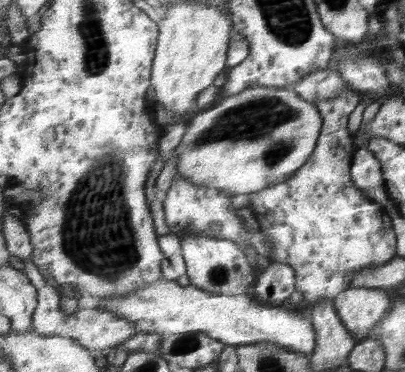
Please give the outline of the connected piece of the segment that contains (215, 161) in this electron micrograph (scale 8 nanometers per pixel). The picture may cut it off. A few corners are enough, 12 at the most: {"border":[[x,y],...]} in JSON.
{"border":[[256,87],[199,110],[179,176],[250,195],[313,158],[319,106]]}

